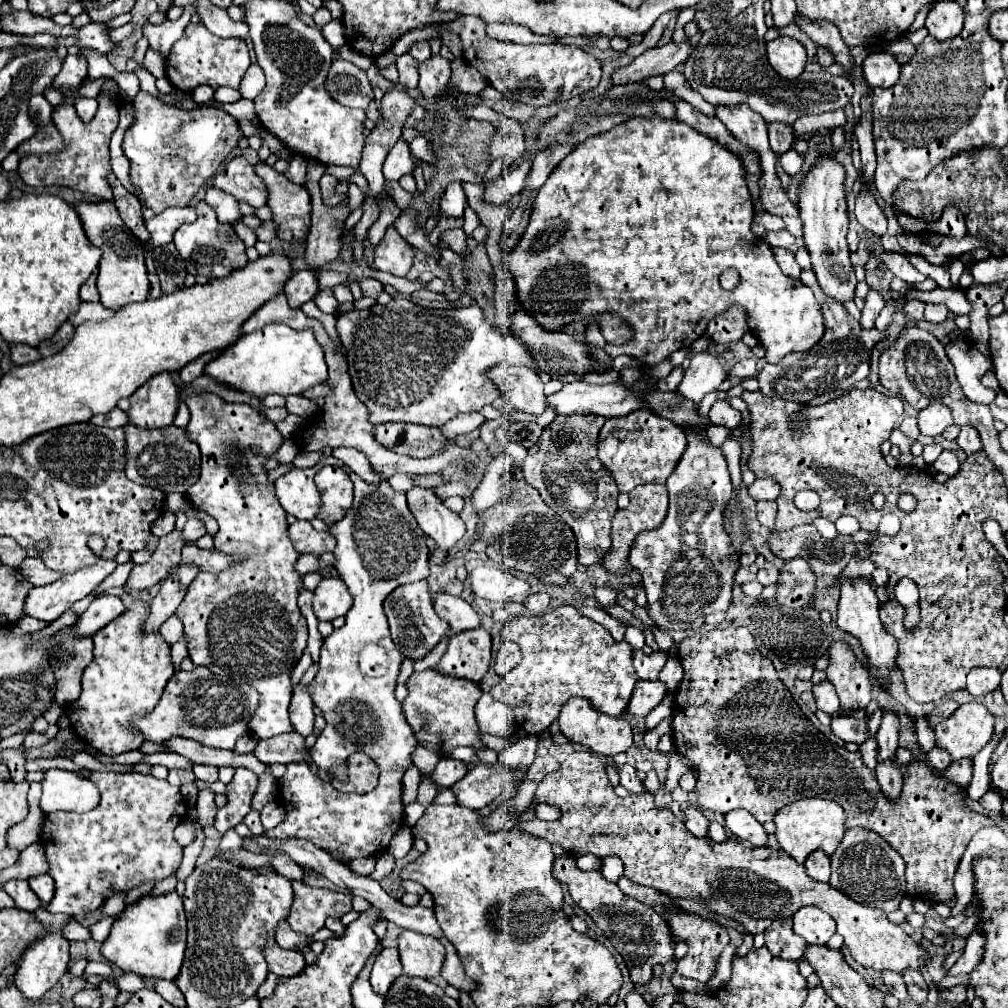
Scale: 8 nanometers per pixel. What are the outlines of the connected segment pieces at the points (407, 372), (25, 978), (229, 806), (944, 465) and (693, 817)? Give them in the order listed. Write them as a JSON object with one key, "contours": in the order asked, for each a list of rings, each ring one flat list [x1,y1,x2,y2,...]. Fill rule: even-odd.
{"contours":[[[393,298,387,306,375,304,369,310,349,310,337,318,337,336,345,348,355,394,367,406,373,424,415,422,415,412,417,424,445,424,461,412,481,410,499,396,497,387,485,376,491,366,501,360,513,364,531,362,527,346,517,338,505,336,497,326,489,326,477,304,433,310,421,308,405,298]],[[39,908,35,912,35,918,49,930,49,934,45,934,35,944,31,944,25,950,25,954,19,962,19,970,15,974,15,986,19,986,19,992,27,1000,39,1000,49,988,53,988,57,984,57,980,65,974,67,962,69,962,69,942,63,938,61,928,69,922,71,916,67,916,67,914,49,914,45,908]],[[237,768,233,780,225,788,227,804,217,810,215,828,219,834,225,834,229,828,235,828,247,812,251,810,251,798,259,784,259,776,247,768]],[[943,450,941,456,933,462,933,468,937,472,943,472,943,474,949,474,949,476,955,476,961,468,961,464,957,462,957,456,951,452,951,450]],[[689,808,689,810,685,810,685,816,687,816,685,826,687,826,687,830,689,830,693,836,697,836,697,838,707,836,709,820,707,820,701,812,697,812,695,808]]]}

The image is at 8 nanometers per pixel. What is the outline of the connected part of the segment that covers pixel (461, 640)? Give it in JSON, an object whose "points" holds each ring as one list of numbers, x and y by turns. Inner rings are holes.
{"points":[[467,630,463,634,453,634,447,646,445,656,439,660,435,670,467,678,473,682,479,682,491,662,491,636,483,630]]}

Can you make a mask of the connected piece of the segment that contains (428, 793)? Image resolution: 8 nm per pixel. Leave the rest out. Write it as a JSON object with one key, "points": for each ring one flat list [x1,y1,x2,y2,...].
{"points":[[423,778,423,780,421,780,421,784,419,784,419,794,417,794,419,804,429,806,429,804,433,802,433,798,435,798,435,796,437,796,437,788,435,788,427,778]]}

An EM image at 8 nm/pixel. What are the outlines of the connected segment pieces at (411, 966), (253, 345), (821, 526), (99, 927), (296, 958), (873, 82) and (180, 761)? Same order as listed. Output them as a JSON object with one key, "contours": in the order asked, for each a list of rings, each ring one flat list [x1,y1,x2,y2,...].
{"contours":[[[413,930,401,932,399,954,401,954,403,972,407,976,419,976,427,980,439,976,445,960,445,948,437,938]],[[267,324,267,328,241,336,235,344,225,348,205,366,203,374,233,390,263,400,269,394,303,394,307,388,323,384,327,378,327,364,313,330,291,330,285,324]],[[815,518,811,524,817,528,817,532,819,532,821,536,825,536,825,538,829,538,829,540,835,540,839,535,831,522,817,522,817,518]],[[103,916,99,922,95,922,93,926,89,926,91,938,97,940,97,942,103,942,109,936,109,930,111,930,113,922,115,922,115,916]],[[277,942,275,946,267,946,263,954,267,954,267,966,271,966,271,972,275,972,277,976,295,976,305,968,303,952,285,950,277,946]],[[875,52,863,60,861,70,871,88,889,88,899,80,901,66,891,52]],[[159,752,159,754,147,754,143,760,141,760,143,764,149,764,149,766,153,766,153,764,161,764,161,766,165,766,165,768,187,768,187,770,191,770,193,768,193,764,187,764,185,762,185,758,179,758,177,754,171,754,171,752]]]}

